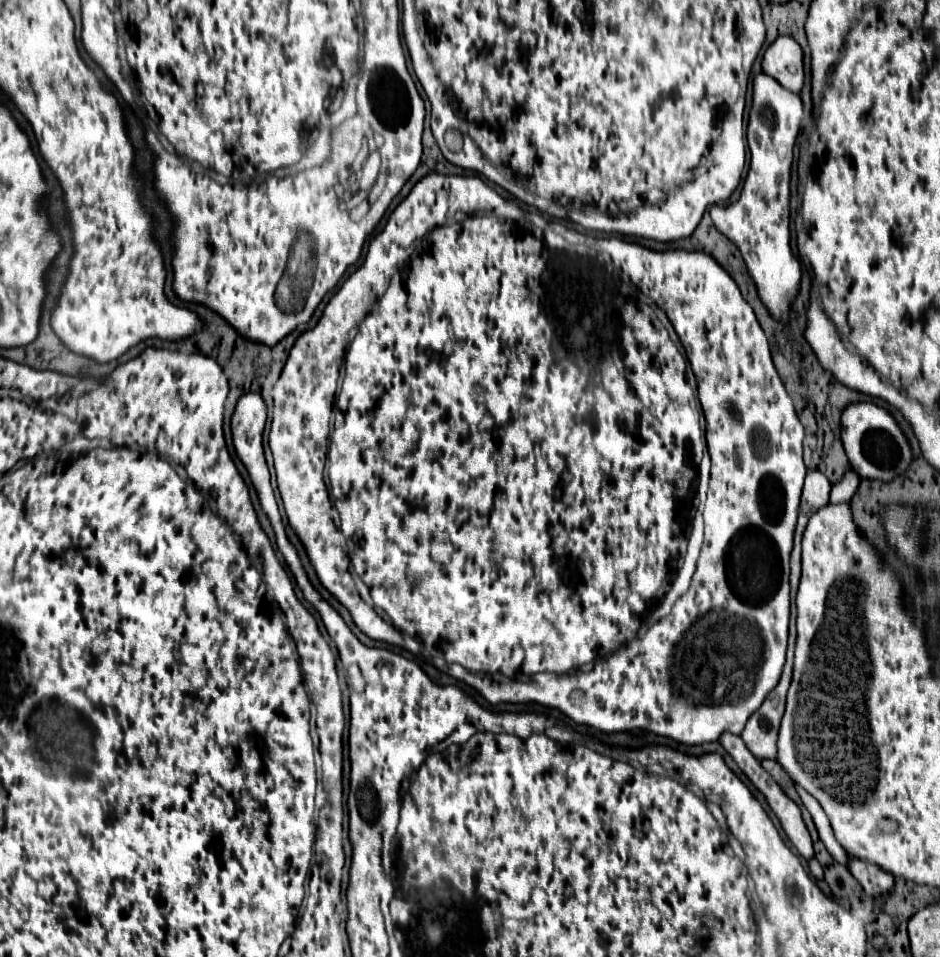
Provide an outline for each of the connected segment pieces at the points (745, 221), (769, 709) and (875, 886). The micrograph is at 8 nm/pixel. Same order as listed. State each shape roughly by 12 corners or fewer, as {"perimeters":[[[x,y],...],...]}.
{"perimeters":[[[755,75],[741,197],[709,211],[771,315],[801,281],[789,175],[803,103]],[[793,639],[777,687],[749,717],[743,743],[759,761],[777,757],[793,671]],[[849,855],[847,869],[869,897],[887,893],[893,875]]]}

